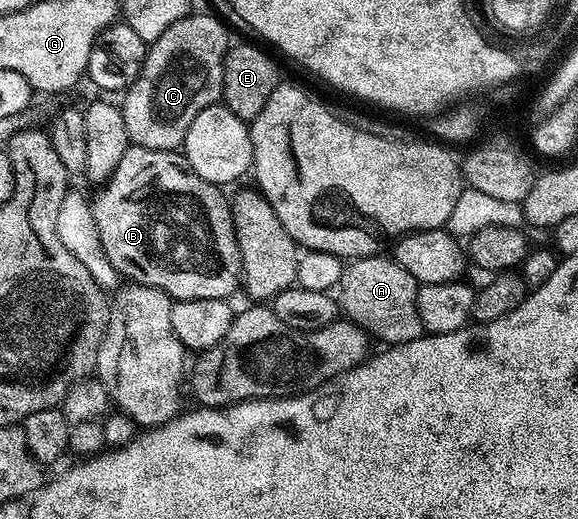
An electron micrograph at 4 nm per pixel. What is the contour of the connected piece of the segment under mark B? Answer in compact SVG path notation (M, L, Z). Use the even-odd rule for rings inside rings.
M128 146L125 157L121 157L121 165L113 173L113 177L102 184L100 193L93 199L91 212L97 225L97 233L101 237L101 245L105 249L105 257L113 265L113 269L119 272L124 280L137 283L145 287L156 287L171 296L172 300L181 299L227 299L231 293L240 288L243 272L243 262L240 257L240 246L237 245L236 231L233 229L232 213L228 196L223 195L218 186L201 177L187 166L184 156L178 150L173 151L154 151L148 147Z

